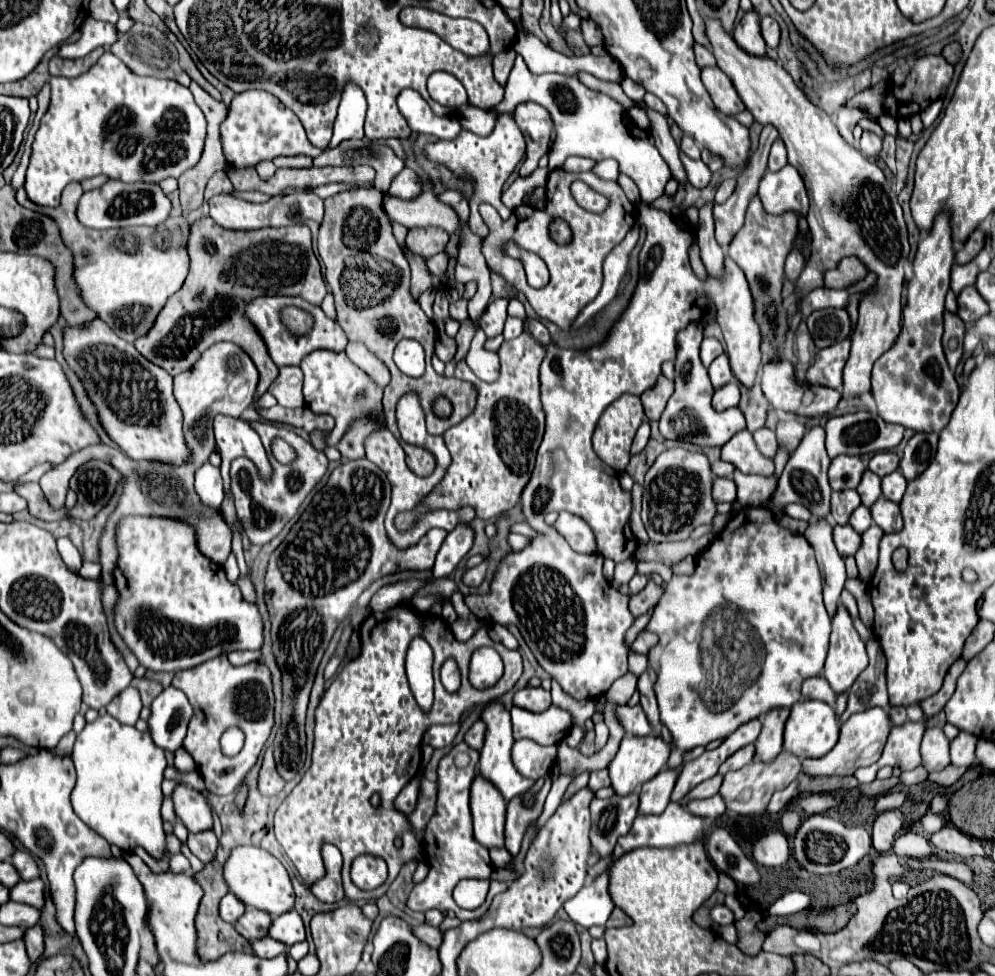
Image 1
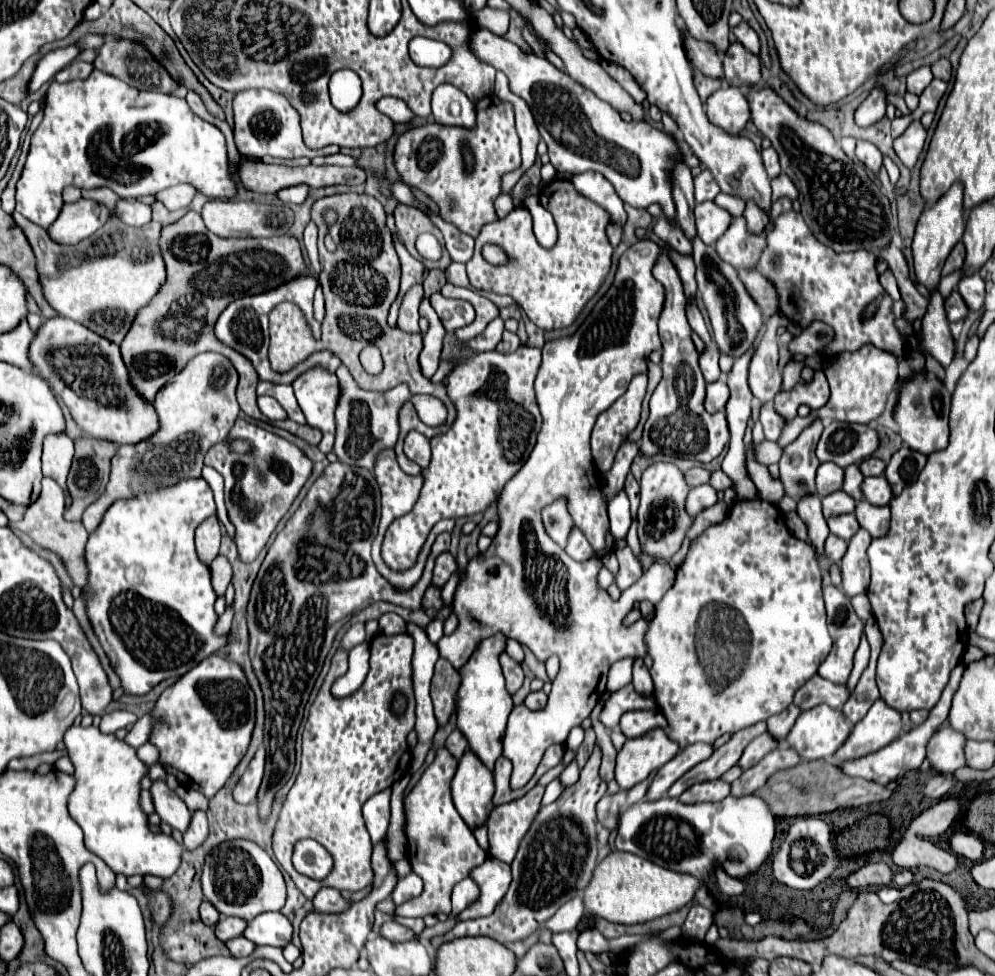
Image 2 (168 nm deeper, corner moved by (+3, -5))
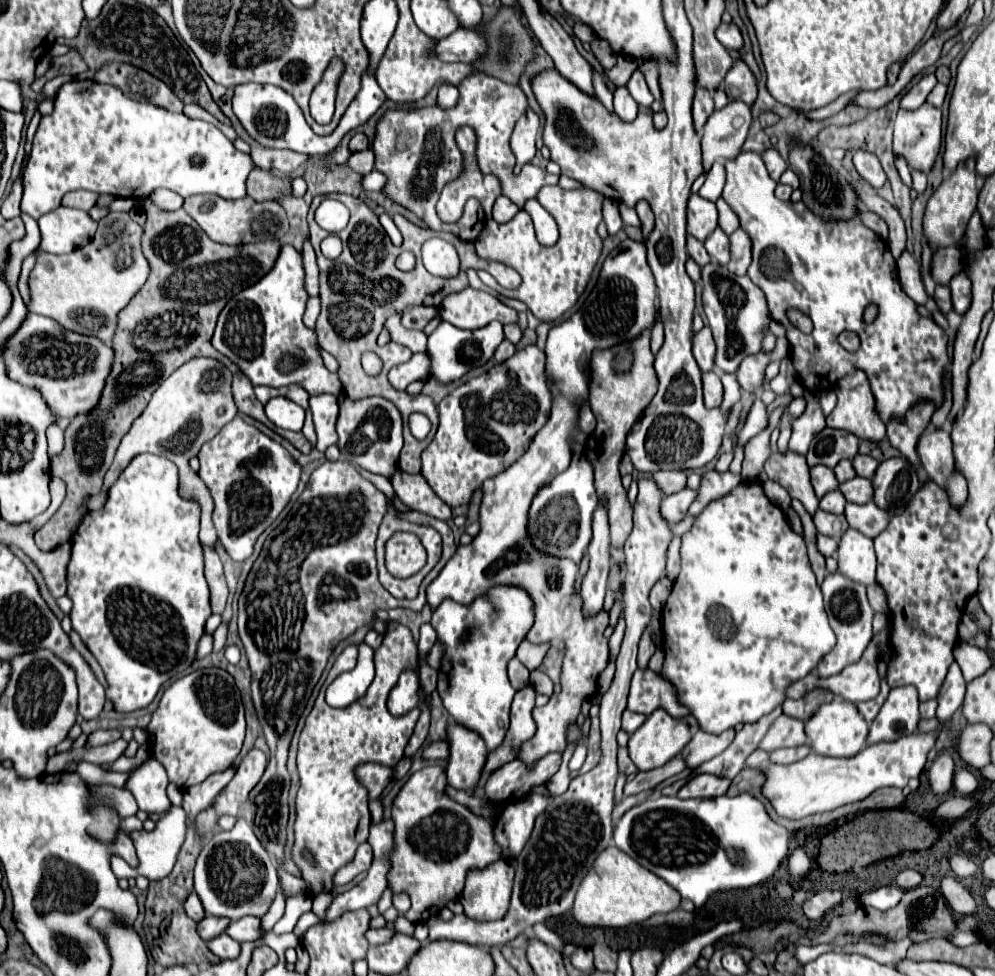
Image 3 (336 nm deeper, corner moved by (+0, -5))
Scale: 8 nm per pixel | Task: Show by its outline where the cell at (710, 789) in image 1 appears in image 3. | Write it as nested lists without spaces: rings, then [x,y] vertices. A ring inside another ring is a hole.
[[[754,750],[746,760],[746,768],[760,768],[766,762],[768,762],[768,754],[764,754],[764,750]]]

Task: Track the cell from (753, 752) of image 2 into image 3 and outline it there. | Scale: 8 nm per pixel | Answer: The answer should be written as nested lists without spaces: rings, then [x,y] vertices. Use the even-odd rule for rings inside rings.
[[[782,714],[770,726],[770,730],[766,732],[766,736],[762,738],[758,748],[764,750],[764,752],[772,752],[772,750],[778,750],[778,748],[796,748],[796,746],[802,746],[802,744],[806,744],[804,724],[796,718],[788,718],[788,716]]]

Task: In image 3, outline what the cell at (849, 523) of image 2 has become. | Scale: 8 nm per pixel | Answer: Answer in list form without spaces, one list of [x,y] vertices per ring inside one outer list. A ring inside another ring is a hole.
[[[818,510],[818,512],[816,512],[814,524],[816,524],[818,534],[830,536],[830,538],[834,538],[834,540],[840,540],[840,538],[844,536],[844,532],[848,530],[846,518],[836,516],[836,514],[828,514],[828,512],[824,512],[824,510]]]

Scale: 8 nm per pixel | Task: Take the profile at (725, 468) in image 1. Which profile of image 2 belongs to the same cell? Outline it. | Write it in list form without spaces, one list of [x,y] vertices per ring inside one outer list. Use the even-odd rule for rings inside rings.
[[[691,468],[685,472],[685,482],[689,482],[689,486],[699,486],[699,484],[707,484],[709,482],[711,472],[703,470],[703,468]]]

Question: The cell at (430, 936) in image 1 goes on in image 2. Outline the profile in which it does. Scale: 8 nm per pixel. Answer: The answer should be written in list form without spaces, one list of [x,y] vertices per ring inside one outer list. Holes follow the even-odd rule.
[[[387,920],[387,922],[381,926],[379,934],[381,934],[383,938],[387,938],[389,942],[407,942],[407,940],[413,940],[413,938],[415,938],[415,932],[411,932],[409,928],[405,928],[405,926],[401,926],[401,924],[393,922],[393,920]]]

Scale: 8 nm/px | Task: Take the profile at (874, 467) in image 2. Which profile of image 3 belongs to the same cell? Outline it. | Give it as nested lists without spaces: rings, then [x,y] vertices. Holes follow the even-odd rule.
[[[858,454],[852,460],[852,464],[854,464],[856,474],[862,478],[872,478],[876,474],[876,468],[878,468],[878,462],[872,456],[862,456],[862,454]]]

